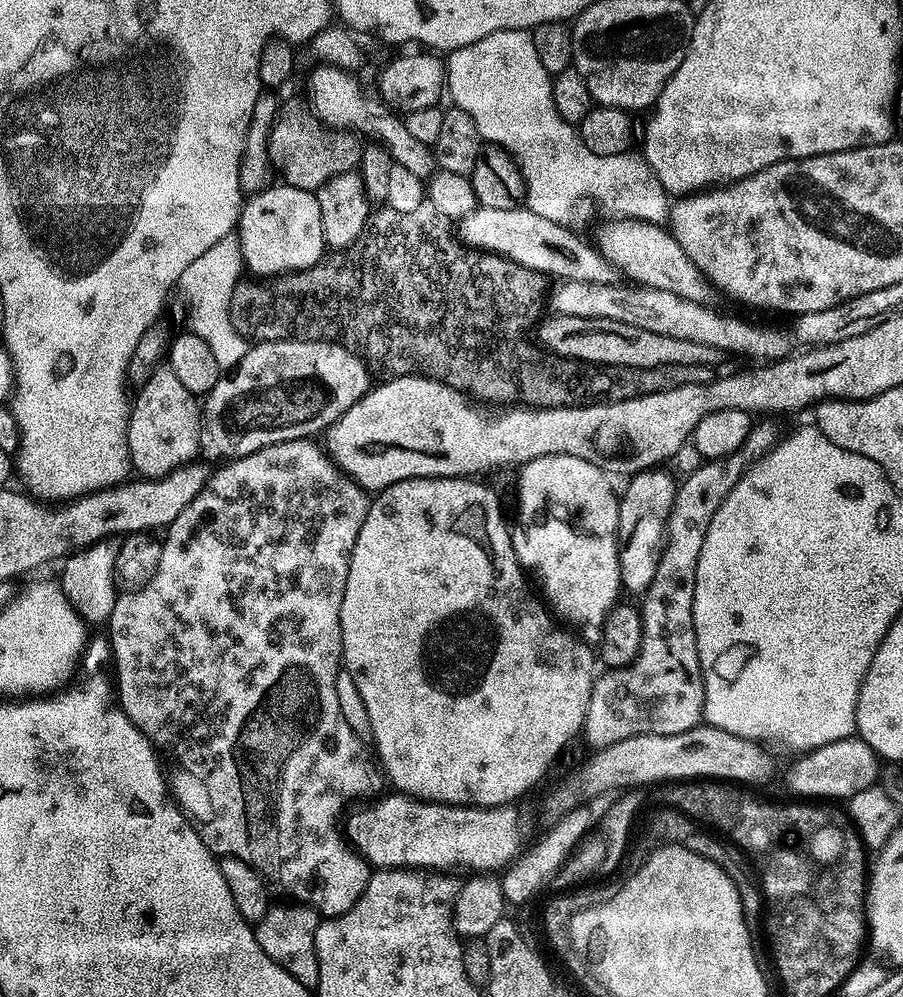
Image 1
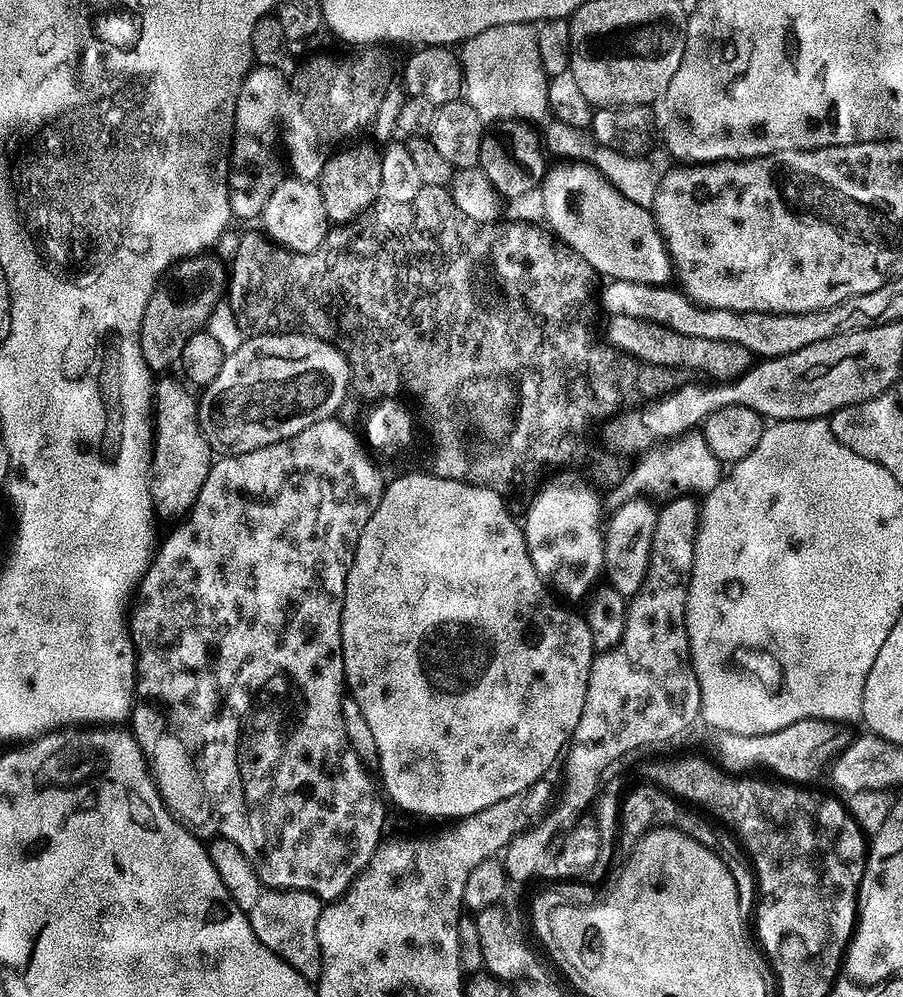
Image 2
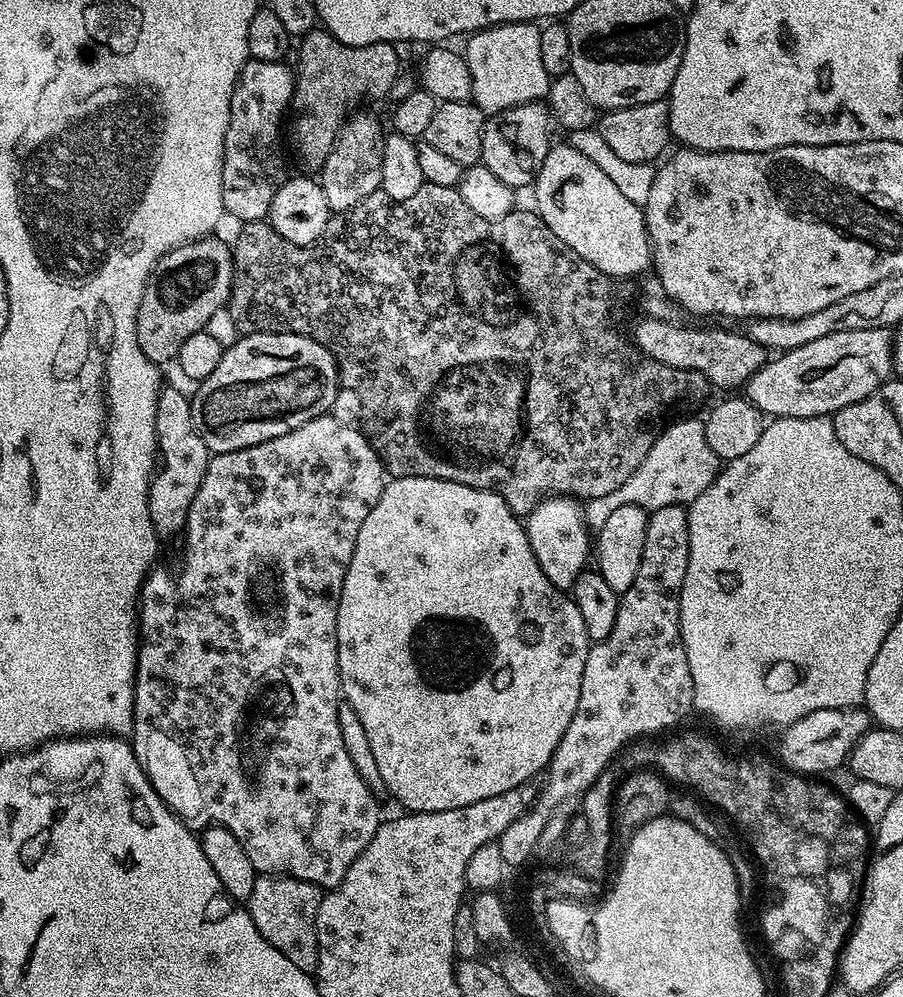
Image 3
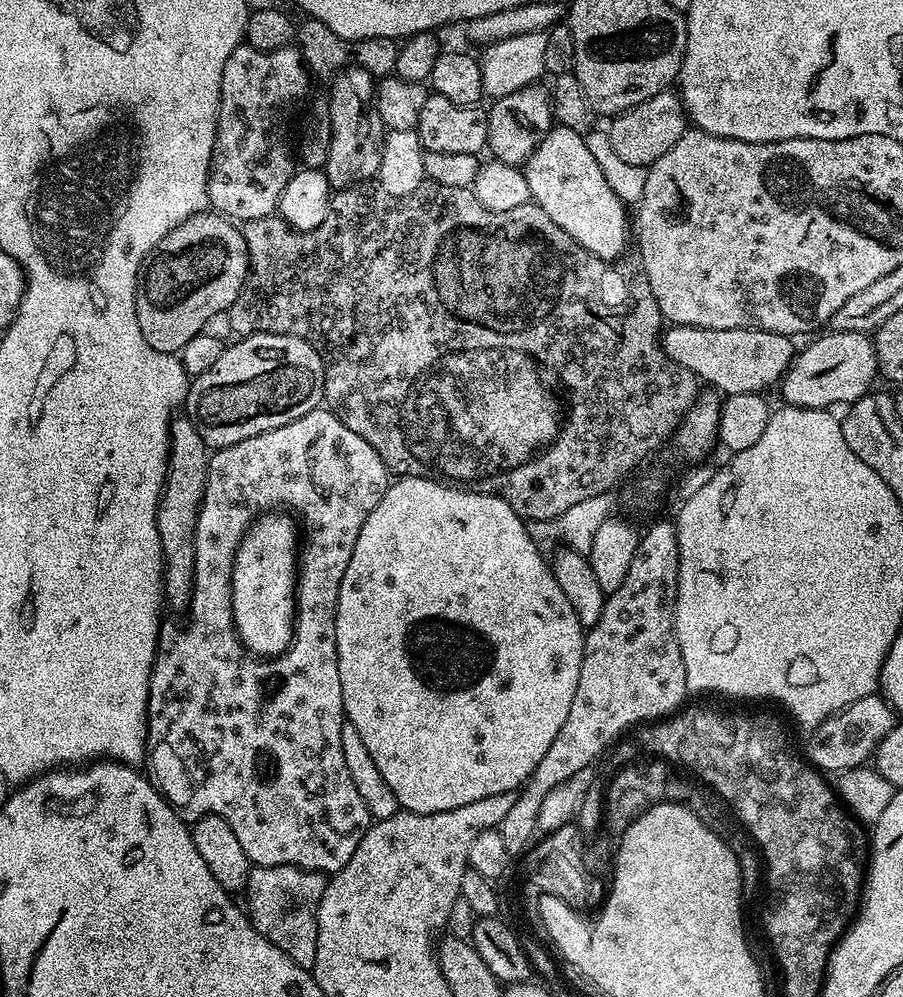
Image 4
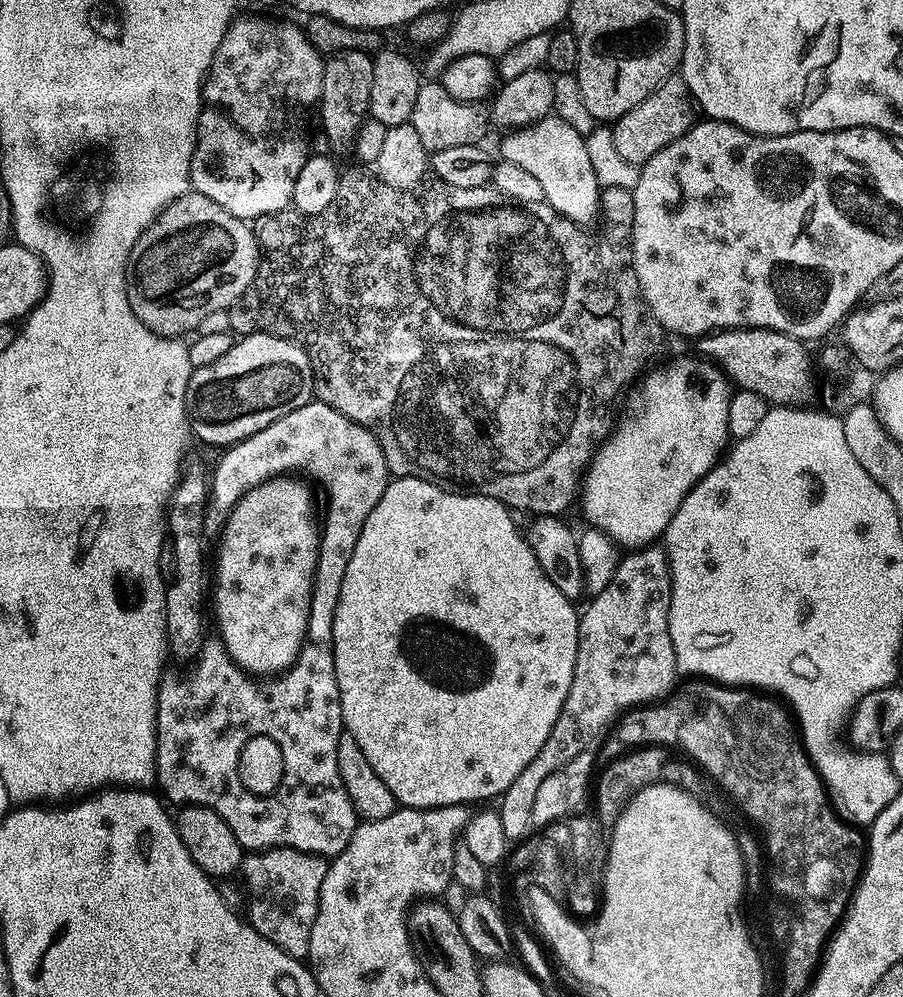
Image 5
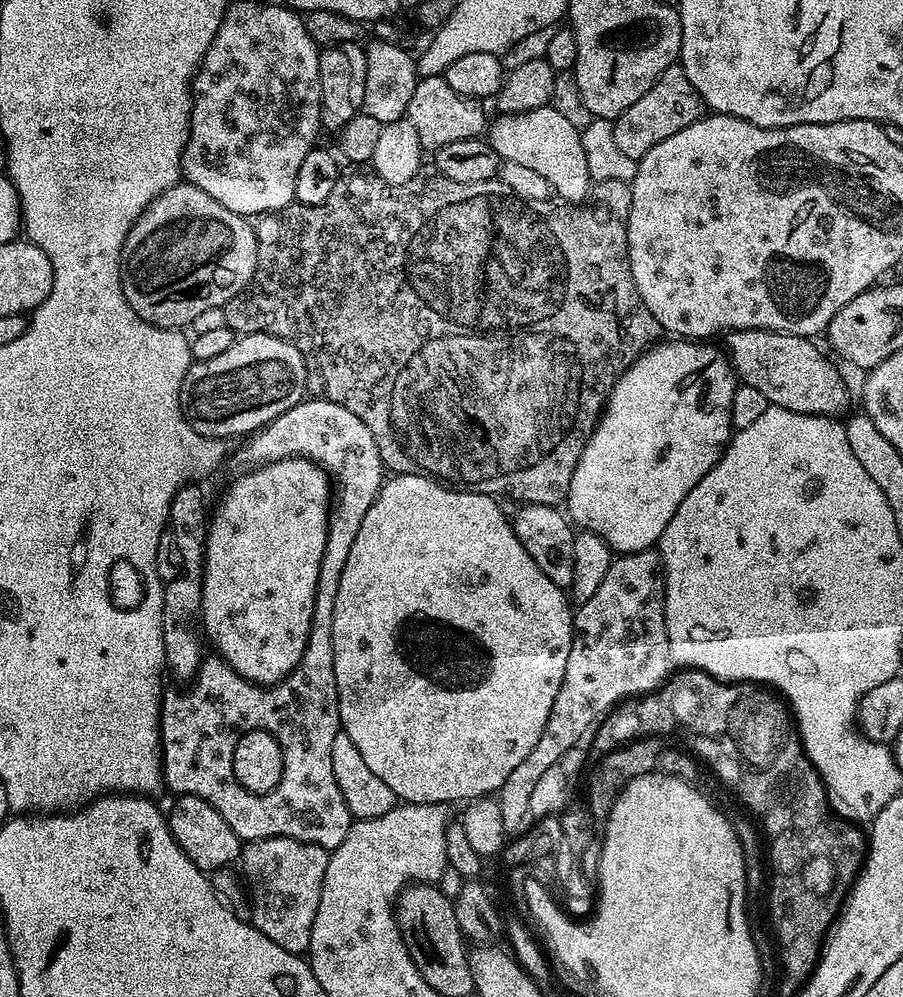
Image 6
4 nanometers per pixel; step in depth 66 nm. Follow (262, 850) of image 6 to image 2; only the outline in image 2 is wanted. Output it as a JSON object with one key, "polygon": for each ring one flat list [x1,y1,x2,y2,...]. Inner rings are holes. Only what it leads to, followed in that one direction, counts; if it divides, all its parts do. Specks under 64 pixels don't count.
{"polygon":[[266,890,258,906,248,913,254,934,266,950,274,950,282,962,294,966,302,978,317,981,322,974,322,954,318,946,318,918,322,902,314,894,302,890]]}

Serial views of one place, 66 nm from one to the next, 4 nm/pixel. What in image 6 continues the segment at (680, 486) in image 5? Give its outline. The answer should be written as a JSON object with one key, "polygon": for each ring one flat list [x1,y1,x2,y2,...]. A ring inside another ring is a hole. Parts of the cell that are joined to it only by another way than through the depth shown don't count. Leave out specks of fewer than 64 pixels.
{"polygon":[[668,338,668,341,657,342,651,348,638,357,632,365,620,373,612,393,608,395,606,407,601,411,596,428,588,439,588,444,582,450,578,458,578,466,574,470,574,478,570,478,570,490,566,501,566,512,571,523,577,529,598,534,608,543,613,553,649,551,659,541,662,530,670,526,670,518,674,518,674,510,682,506,682,498,702,482,702,478,708,471,716,466,724,455,725,447,734,435,732,427,732,403,734,402,734,390,738,383,738,377,732,371,732,361,728,359,728,353,723,347,715,348,712,342,697,342,687,338]]}

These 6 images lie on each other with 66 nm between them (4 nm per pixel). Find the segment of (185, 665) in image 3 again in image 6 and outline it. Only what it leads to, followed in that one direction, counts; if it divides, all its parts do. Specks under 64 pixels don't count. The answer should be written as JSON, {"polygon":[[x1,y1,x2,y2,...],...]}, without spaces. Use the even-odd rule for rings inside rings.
{"polygon":[[305,398,290,410,278,414,278,418,271,420,267,427,255,433,248,442,234,456,238,463,248,464,244,466,273,464,275,460,302,456,319,464,334,481,334,503,328,518,326,550,318,576,310,634,298,666,279,684,251,684,249,680,239,676,227,662,221,660,219,655,212,654,201,663,199,672,185,687,189,687,185,692,163,693,160,702,160,762,164,770,164,784,176,796,204,796,204,787,235,789,237,782,232,763,236,744,247,732,269,732,282,750,284,763,282,778,275,790,267,794,239,794,240,796,212,794,207,797,210,806,214,806,214,810,218,810,218,814,222,814,222,818,230,822,230,830,234,830,234,834,238,834,242,842,266,838,294,838,331,850,346,842,346,834,350,834,354,823,354,817,346,806,346,798,342,798,342,790,338,790,338,782,334,779,333,759,330,758,334,738,342,731,338,686,334,678,334,601,338,599,338,582,342,582,342,569,346,567,346,558,350,558,350,546,354,546,354,538,358,538,362,518,366,518,366,510,374,506,374,498,378,498,380,487,386,479,384,459,380,457,380,448,374,442,370,426,366,426,366,422,358,418,358,414,350,414,346,406,338,406,334,402,319,398]]}

